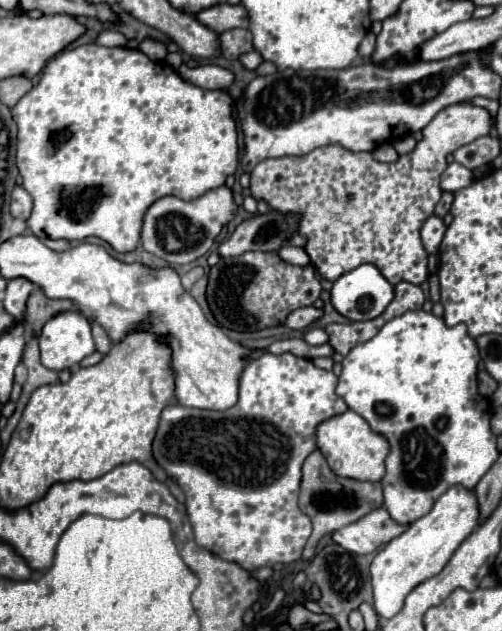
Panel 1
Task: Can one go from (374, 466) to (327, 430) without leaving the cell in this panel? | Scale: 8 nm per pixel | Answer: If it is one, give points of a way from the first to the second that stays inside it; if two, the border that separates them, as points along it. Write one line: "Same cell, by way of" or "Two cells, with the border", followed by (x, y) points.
Same cell, by way of (350, 447)

